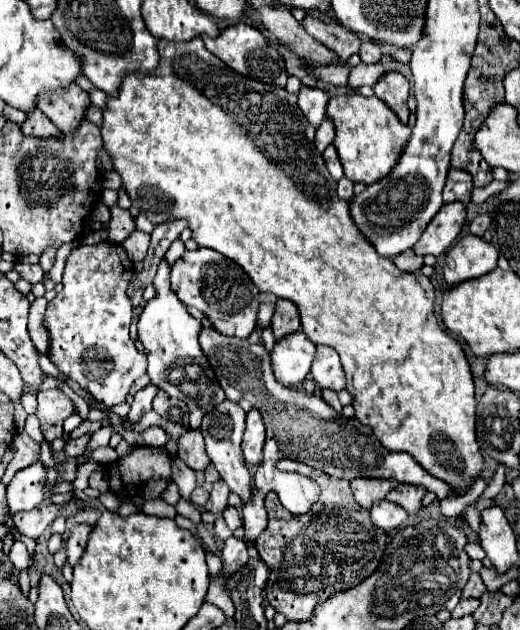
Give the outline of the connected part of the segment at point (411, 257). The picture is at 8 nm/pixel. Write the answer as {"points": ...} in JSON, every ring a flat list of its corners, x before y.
{"points":[[412,249,400,253,398,257,392,259,394,265,400,269,400,271,406,271,406,273,412,273,412,271,418,271,424,263,422,263,422,257,416,257,416,253]]}

